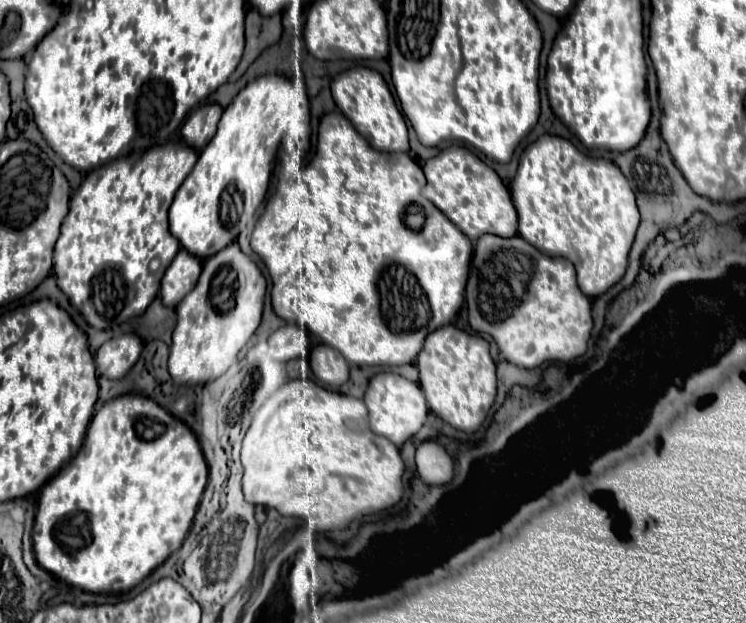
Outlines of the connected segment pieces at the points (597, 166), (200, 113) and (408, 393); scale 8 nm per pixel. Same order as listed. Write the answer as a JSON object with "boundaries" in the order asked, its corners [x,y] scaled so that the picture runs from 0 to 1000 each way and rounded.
{"boundaries":[[[[731,215],[698,247],[685,318],[696,343],[696,376],[728,408],[765,417],[787,475],[806,475],[838,440],[857,337],[840,286],[822,260],[784,250],[760,222]]],[[[275,167],[259,177],[259,183],[253,183],[253,189],[243,205],[248,228],[267,244],[286,222],[296,183],[299,183],[299,173],[294,167]]],[[[529,597],[503,600],[492,616],[487,645],[495,658],[495,671],[492,671],[495,687],[503,697],[511,697],[511,700],[521,703],[529,716],[538,716],[556,693],[562,693],[562,687],[567,684],[567,677],[572,671],[572,661],[575,661],[575,652],[570,645],[570,636],[567,636],[567,626],[562,623],[562,616],[551,613],[543,604],[529,600]]]]}

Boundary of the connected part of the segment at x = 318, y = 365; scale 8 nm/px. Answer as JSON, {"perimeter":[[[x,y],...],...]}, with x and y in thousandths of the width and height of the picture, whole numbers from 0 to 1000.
{"perimeter":[[[425,552],[417,562],[414,584],[417,584],[420,600],[428,610],[433,610],[436,620],[457,620],[460,613],[468,610],[468,584],[444,555]]]}

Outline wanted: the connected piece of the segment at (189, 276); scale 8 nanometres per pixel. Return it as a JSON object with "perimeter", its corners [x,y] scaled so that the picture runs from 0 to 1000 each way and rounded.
{"perimeter":[[[240,401],[216,449],[213,472],[218,488],[235,494],[245,482],[245,475],[253,472],[253,465],[259,465],[267,440],[269,414],[259,414],[259,408],[248,408],[248,401]]]}

